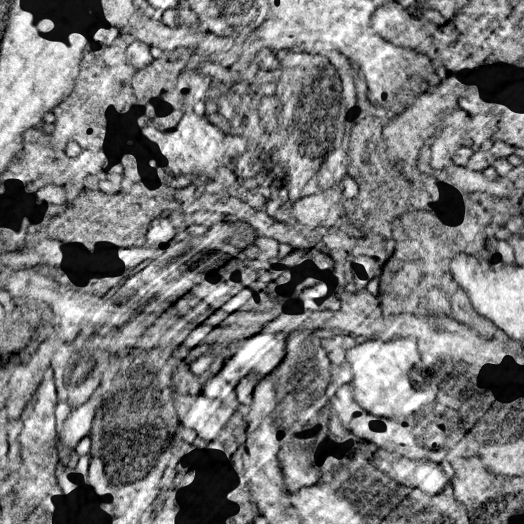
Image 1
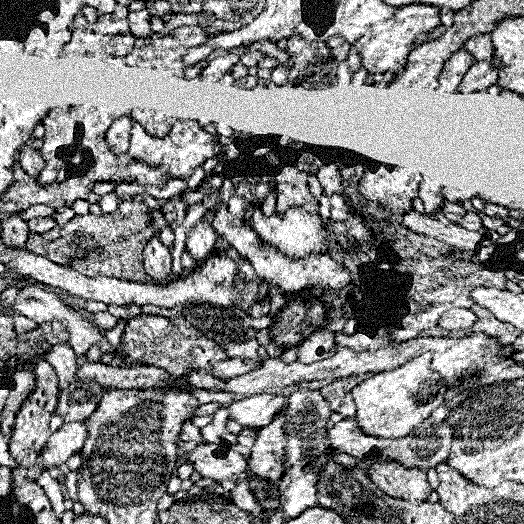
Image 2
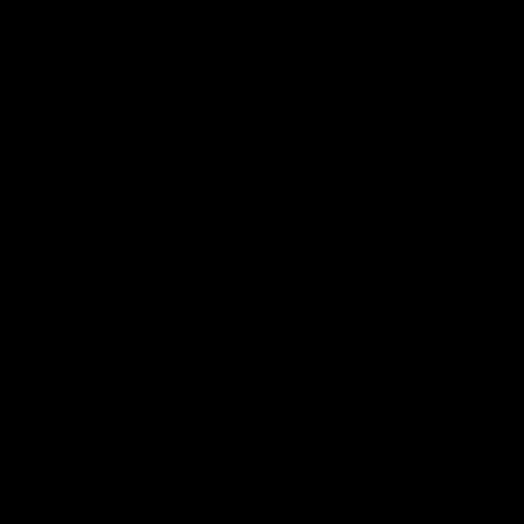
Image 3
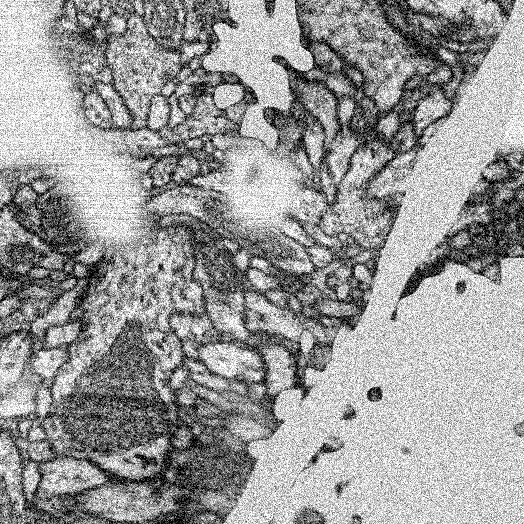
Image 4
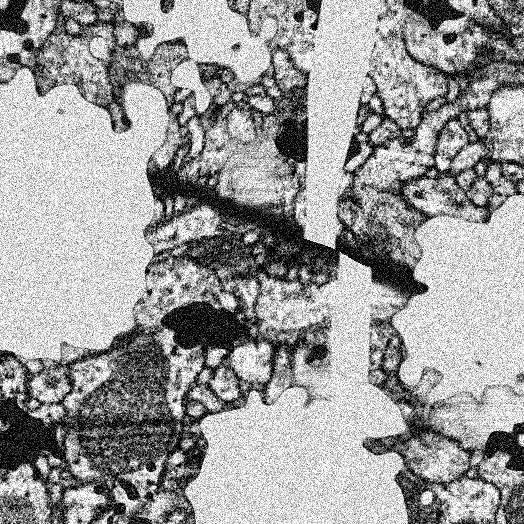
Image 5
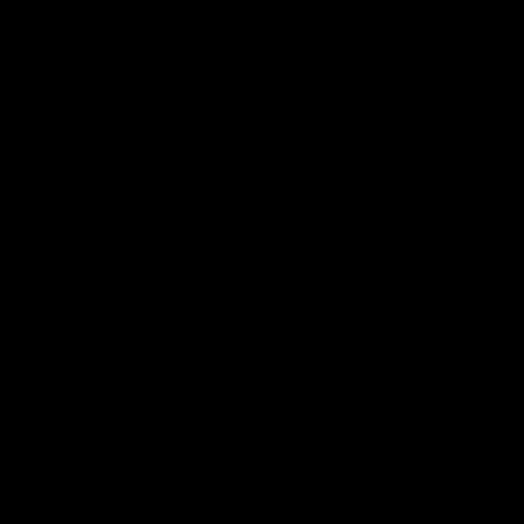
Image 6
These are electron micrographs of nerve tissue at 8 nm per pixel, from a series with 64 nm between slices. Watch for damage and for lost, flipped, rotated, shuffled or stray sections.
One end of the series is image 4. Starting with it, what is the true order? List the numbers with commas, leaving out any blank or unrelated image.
4, 5, 2, 1

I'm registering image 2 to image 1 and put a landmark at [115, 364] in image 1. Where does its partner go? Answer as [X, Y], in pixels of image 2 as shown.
[119, 399]

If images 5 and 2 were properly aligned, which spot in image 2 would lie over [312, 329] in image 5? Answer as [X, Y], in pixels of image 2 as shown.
[317, 385]

